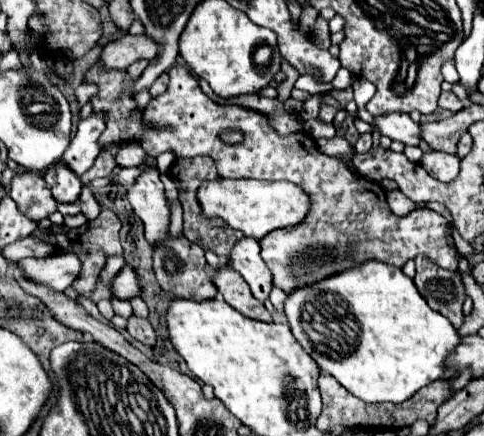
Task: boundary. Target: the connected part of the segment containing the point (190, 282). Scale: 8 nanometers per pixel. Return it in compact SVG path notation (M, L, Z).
M183 235L177 239L169 237L167 243L153 249L153 267L155 267L155 275L157 275L161 289L179 299L205 301L205 299L213 299L217 295L217 287L215 287L213 279L207 275L205 265L207 265L205 251L201 247L197 247L195 243L189 243Z

